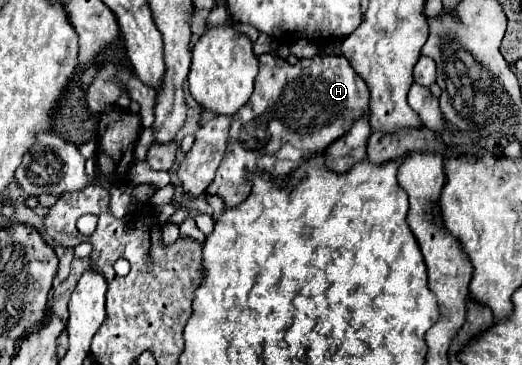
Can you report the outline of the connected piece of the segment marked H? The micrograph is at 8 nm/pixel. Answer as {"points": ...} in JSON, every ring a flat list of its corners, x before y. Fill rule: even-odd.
{"points":[[261,55,255,91,233,115,225,159,221,161,207,195,221,197,227,207,243,203,251,191,247,173,287,177,295,171,295,167,289,171,277,169,277,151,281,145,289,143,301,149,305,157,315,155,345,135,351,129,351,123,365,117,369,111,367,103,369,89,343,55,317,55,299,59,297,65,289,65,273,55]]}

